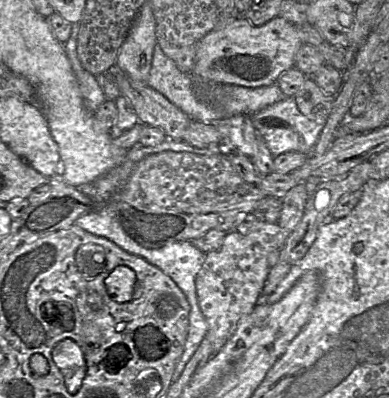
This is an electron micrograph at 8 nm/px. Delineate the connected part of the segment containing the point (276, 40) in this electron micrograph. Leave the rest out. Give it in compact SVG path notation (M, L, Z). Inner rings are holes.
M238 16L207 33L197 44L192 74L203 80L244 87L269 86L276 83L282 72L295 66L295 55L302 45L297 26L277 16L261 26L252 25Z

